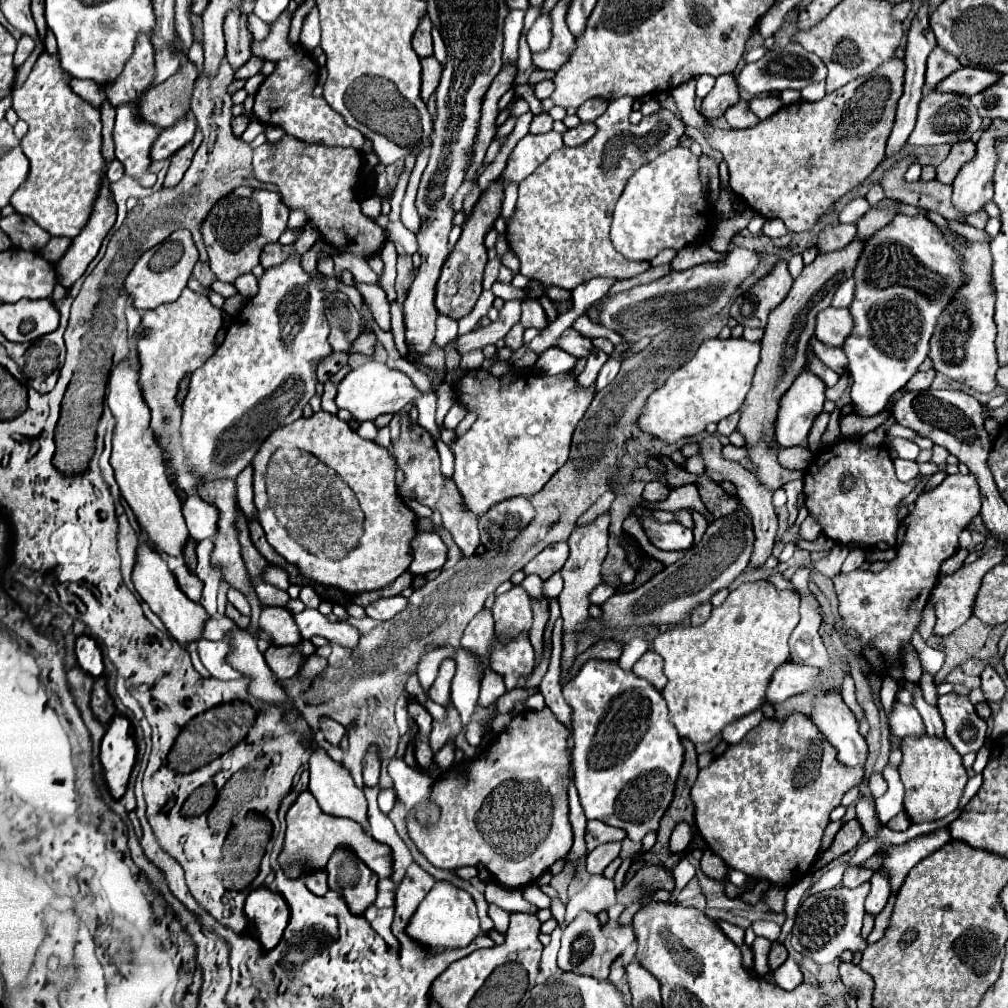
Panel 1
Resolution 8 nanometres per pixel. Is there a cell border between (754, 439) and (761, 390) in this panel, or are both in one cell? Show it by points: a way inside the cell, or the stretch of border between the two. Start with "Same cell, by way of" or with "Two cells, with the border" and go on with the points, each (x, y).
Same cell, by way of (752, 415)

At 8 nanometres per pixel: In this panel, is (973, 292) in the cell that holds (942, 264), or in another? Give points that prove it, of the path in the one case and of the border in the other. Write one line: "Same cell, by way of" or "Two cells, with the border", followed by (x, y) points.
Two cells, with the border (928, 356), (930, 341), (936, 330), (939, 316), (953, 301), (956, 291), (961, 290), (967, 283), (964, 261), (958, 251)

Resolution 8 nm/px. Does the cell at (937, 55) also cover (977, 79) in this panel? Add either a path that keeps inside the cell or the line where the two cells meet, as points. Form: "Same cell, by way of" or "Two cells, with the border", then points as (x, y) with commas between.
Two cells, with the border (936, 89), (938, 83), (941, 83), (943, 80), (945, 80), (945, 78), (947, 78), (948, 75), (953, 74), (954, 71), (960, 70), (962, 67)

